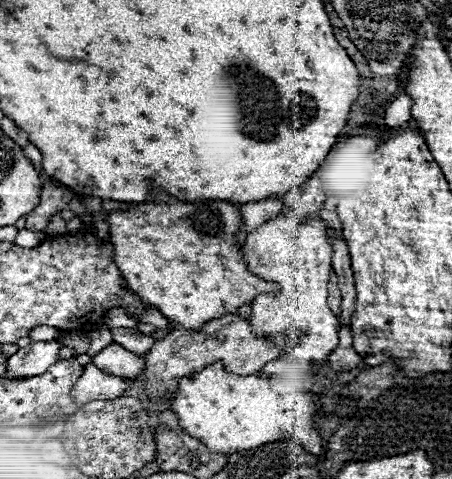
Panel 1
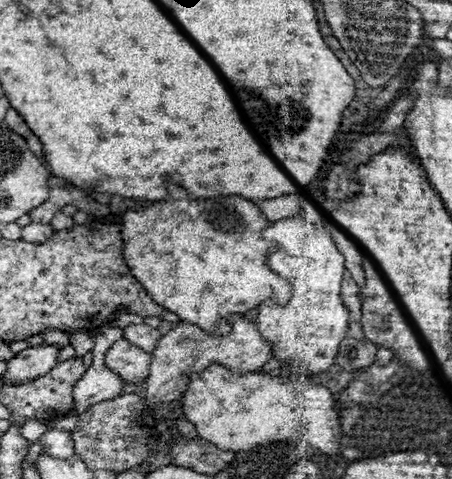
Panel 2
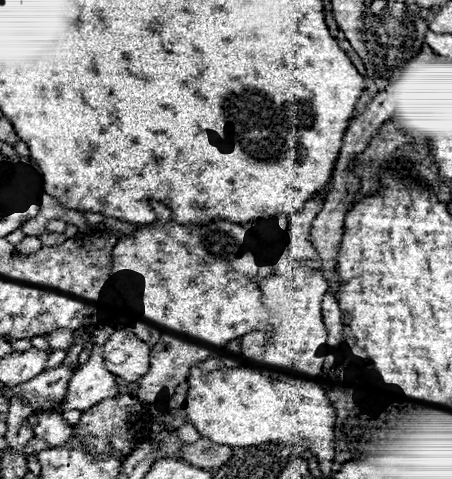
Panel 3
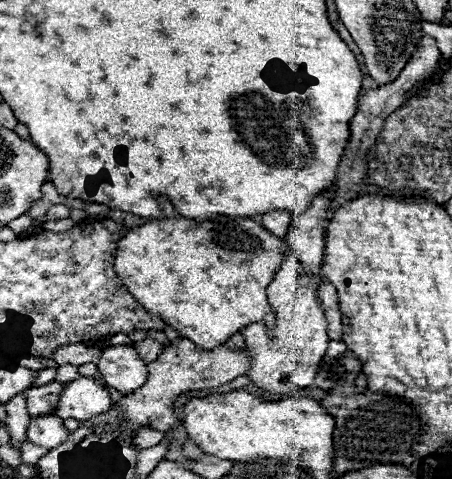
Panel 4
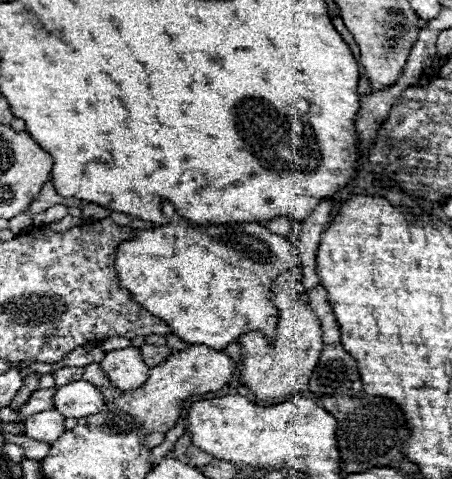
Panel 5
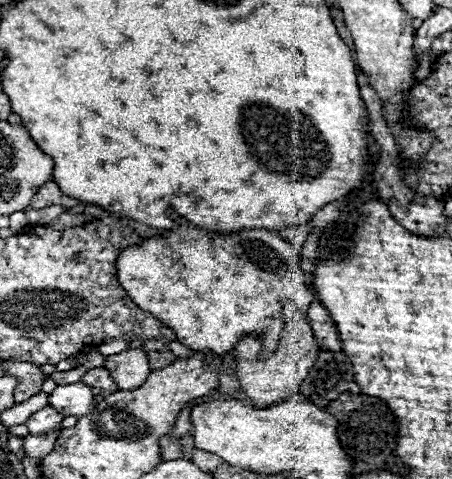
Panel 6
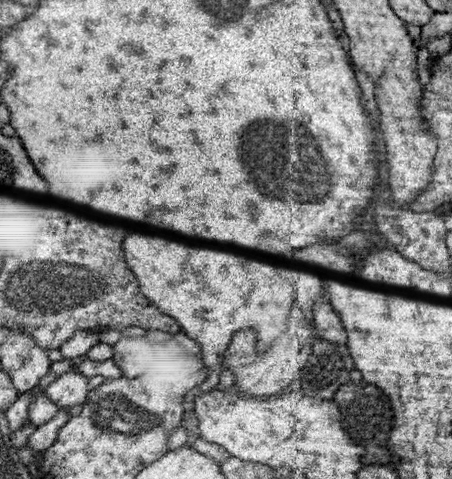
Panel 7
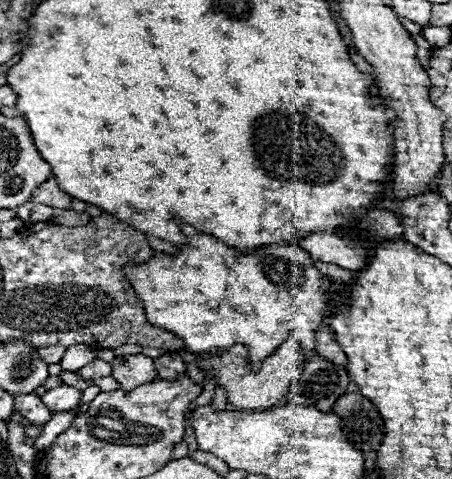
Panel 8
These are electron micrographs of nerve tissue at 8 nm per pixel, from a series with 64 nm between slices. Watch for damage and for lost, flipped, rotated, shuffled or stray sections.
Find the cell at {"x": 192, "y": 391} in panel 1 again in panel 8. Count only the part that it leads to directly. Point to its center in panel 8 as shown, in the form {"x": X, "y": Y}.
{"x": 289, "y": 444}

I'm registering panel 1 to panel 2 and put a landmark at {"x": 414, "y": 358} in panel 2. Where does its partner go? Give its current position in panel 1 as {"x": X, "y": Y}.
{"x": 398, "y": 369}

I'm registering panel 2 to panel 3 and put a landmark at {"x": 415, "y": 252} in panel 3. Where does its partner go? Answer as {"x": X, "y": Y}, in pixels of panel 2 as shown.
{"x": 405, "y": 254}

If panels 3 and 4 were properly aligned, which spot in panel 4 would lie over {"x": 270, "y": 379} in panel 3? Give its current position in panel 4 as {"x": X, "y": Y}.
{"x": 265, "y": 393}

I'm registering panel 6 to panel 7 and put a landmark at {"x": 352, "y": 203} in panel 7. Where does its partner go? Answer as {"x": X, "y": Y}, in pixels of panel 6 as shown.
{"x": 356, "y": 183}

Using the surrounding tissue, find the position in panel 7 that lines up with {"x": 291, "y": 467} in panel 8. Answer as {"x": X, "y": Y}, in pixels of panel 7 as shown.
{"x": 293, "y": 459}

